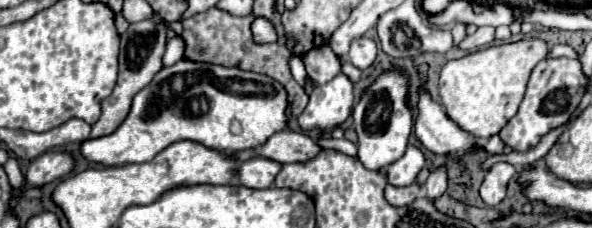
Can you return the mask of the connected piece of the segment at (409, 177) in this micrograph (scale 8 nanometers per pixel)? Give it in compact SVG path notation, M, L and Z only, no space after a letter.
M408 145L406 153L398 161L394 161L392 165L386 167L388 183L392 183L396 187L412 185L416 181L416 175L424 167L424 163L426 163L426 159L424 159L422 151L418 147L414 147L414 145Z

